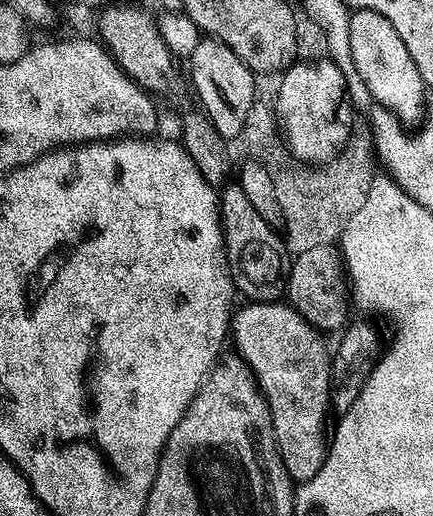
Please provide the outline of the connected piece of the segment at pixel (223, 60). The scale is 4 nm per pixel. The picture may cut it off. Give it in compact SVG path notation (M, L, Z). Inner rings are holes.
M209 36L196 44L196 52L192 52L188 66L194 90L202 101L201 109L212 120L216 132L227 140L241 139L244 120L248 120L248 108L252 108L254 99L254 71L247 68L228 44Z

